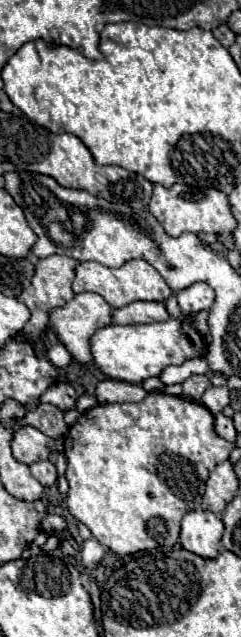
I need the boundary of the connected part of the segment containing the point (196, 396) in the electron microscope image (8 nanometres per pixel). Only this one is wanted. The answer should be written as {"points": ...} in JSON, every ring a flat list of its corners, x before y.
{"points":[[192,376,192,378,188,378,188,380,182,384,182,388,184,388,184,398,194,400,194,402,200,402,204,390,210,388,210,386,212,386,212,384,208,382,206,376]]}

